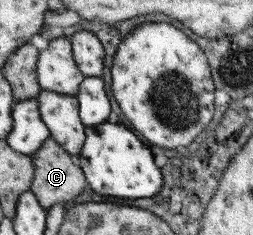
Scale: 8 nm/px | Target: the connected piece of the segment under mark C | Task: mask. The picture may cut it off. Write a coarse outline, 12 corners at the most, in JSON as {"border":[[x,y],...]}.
{"border":[[52,138],[30,154],[30,190],[47,210],[88,186],[82,167]]}

